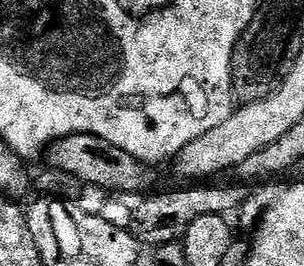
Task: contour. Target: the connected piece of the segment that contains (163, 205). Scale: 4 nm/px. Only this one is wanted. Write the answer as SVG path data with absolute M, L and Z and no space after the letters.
M193 183L190 189L173 189L170 193L157 193L154 197L145 195L138 205L132 206L131 232L142 246L156 247L184 238L187 227L199 219L199 215L229 215L229 212L240 210L245 202L247 190L241 185L207 185Z

